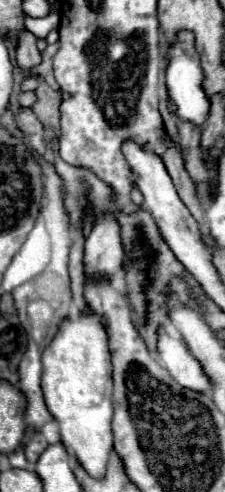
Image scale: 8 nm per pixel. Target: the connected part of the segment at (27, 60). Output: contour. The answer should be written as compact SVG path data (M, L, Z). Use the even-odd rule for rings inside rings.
M24 33L22 35L22 41L18 45L18 51L16 51L16 63L22 71L24 77L30 77L32 75L32 69L38 67L42 61L38 49L36 49L36 37L32 33Z

